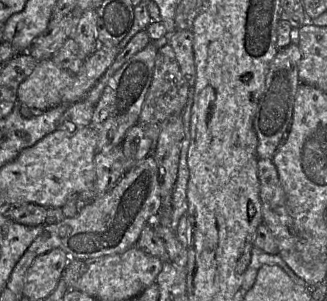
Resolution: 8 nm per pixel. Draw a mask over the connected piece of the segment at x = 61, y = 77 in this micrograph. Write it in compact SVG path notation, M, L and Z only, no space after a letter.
M51 58L40 61L33 72L19 85L18 102L31 109L49 110L62 103L62 91L73 80L74 75L57 66Z

